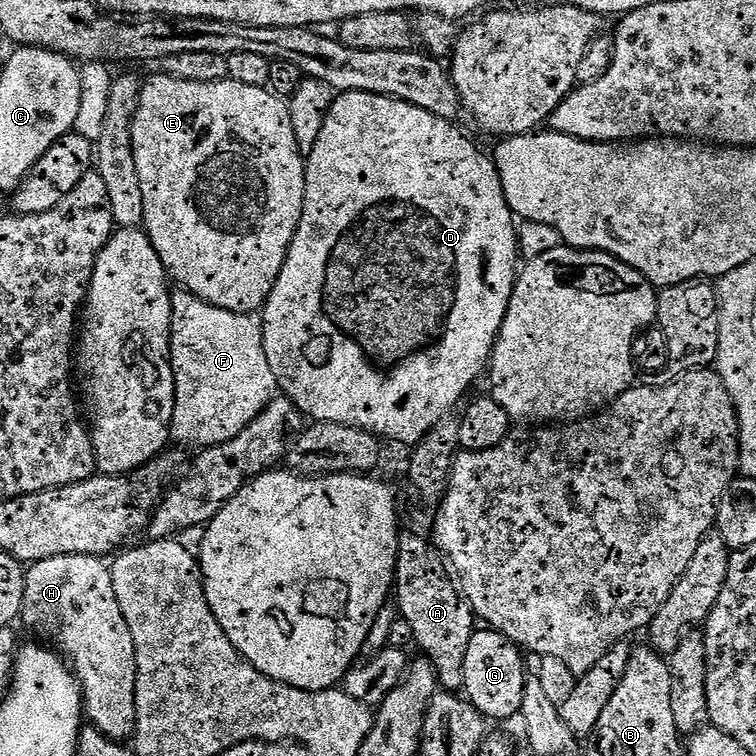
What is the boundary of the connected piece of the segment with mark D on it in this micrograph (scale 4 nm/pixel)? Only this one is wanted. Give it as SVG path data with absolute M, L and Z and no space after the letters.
M340 92L335 102L330 106L326 114L326 122L322 126L322 134L318 134L318 142L314 142L311 152L306 156L306 194L304 195L304 209L302 218L298 222L298 230L292 239L292 245L288 251L286 262L274 282L274 290L268 295L268 301L264 303L262 309L262 323L264 325L264 349L266 358L270 362L270 370L274 370L276 387L289 400L294 401L296 407L304 413L305 417L311 418L316 422L325 424L349 424L352 428L361 428L372 433L377 438L383 438L385 441L397 440L400 444L415 446L419 444L420 439L429 432L431 428L436 427L445 419L444 416L464 395L468 392L468 387L480 376L480 371L485 371L486 365L492 358L492 347L496 345L498 334L502 330L502 322L506 318L506 310L510 306L512 291L516 285L518 275L518 251L517 251L517 221L514 219L514 213L511 206L506 202L500 175L496 169L493 157L491 155L483 156L462 133L456 129L457 125L451 120L443 120L418 106L414 106L405 100L395 100L393 96L379 96L373 92Z

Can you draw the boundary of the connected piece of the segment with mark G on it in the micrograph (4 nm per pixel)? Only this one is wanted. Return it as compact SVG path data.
M477 630L470 638L470 650L466 650L466 678L463 691L466 699L489 721L501 722L520 714L524 697L524 660L521 649L495 630Z

